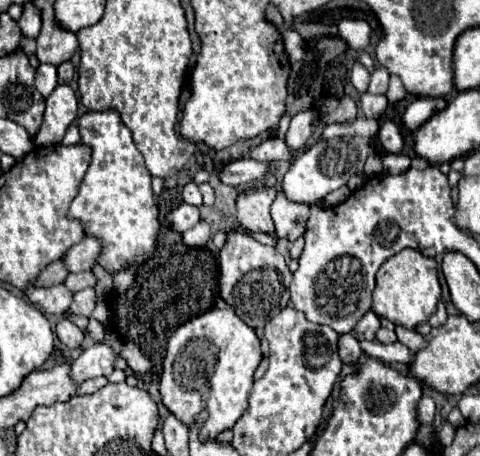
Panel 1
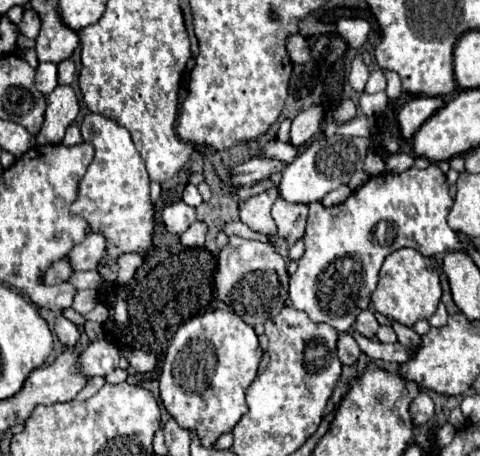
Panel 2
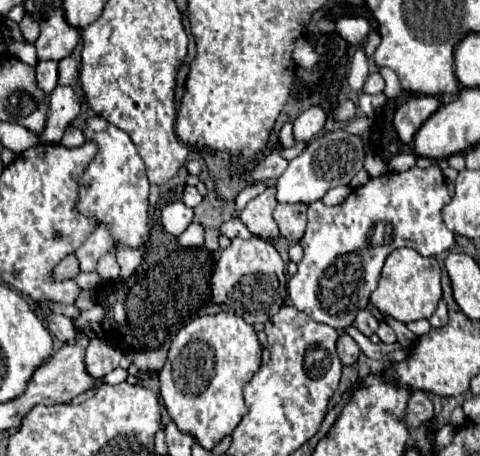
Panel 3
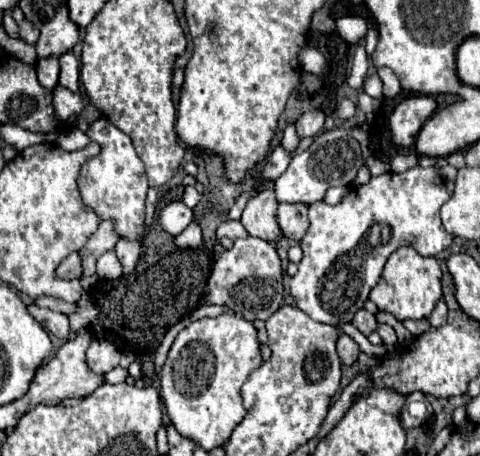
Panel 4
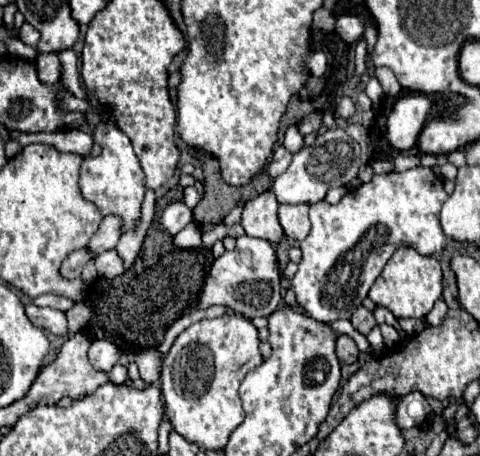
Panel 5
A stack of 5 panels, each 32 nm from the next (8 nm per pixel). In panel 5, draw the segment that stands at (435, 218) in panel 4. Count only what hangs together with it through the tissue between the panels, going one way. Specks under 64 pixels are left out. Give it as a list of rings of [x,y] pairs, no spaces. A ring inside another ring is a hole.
[[[416,166],[404,172],[390,172],[382,176],[374,176],[368,184],[362,184],[350,190],[338,204],[328,204],[326,200],[310,206],[310,222],[312,230],[302,240],[302,262],[298,266],[296,276],[292,278],[292,286],[296,292],[296,300],[304,306],[304,310],[318,322],[330,322],[338,318],[350,318],[352,312],[362,304],[370,286],[380,276],[384,264],[390,260],[398,246],[410,246],[418,254],[432,256],[440,252],[448,238],[444,236],[438,216],[440,208],[446,202],[446,192],[442,188],[442,180],[424,166]]]

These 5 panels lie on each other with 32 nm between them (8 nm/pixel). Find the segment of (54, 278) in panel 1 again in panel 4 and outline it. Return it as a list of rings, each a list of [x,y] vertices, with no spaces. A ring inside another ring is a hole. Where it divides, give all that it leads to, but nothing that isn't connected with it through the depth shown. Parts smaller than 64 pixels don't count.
[[[72,252],[72,254],[66,256],[66,258],[62,260],[62,264],[58,266],[58,278],[72,280],[72,278],[80,278],[80,276],[82,276],[80,252]]]

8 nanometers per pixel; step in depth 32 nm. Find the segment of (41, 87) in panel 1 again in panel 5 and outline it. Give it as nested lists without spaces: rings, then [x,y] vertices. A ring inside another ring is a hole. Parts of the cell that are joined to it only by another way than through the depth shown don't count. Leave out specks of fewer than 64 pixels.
[[[54,52],[48,54],[38,54],[36,58],[36,68],[38,68],[38,76],[44,84],[54,84],[60,80],[62,74],[62,64],[58,60],[58,56]]]

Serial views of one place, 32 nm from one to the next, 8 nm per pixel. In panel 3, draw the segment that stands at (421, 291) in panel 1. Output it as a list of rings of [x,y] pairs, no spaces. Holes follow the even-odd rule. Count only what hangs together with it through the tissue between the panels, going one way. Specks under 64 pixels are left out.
[[[398,248],[386,258],[378,288],[372,292],[370,302],[386,316],[392,316],[400,322],[412,322],[430,318],[440,298],[440,266],[436,258],[424,258],[414,248]]]

